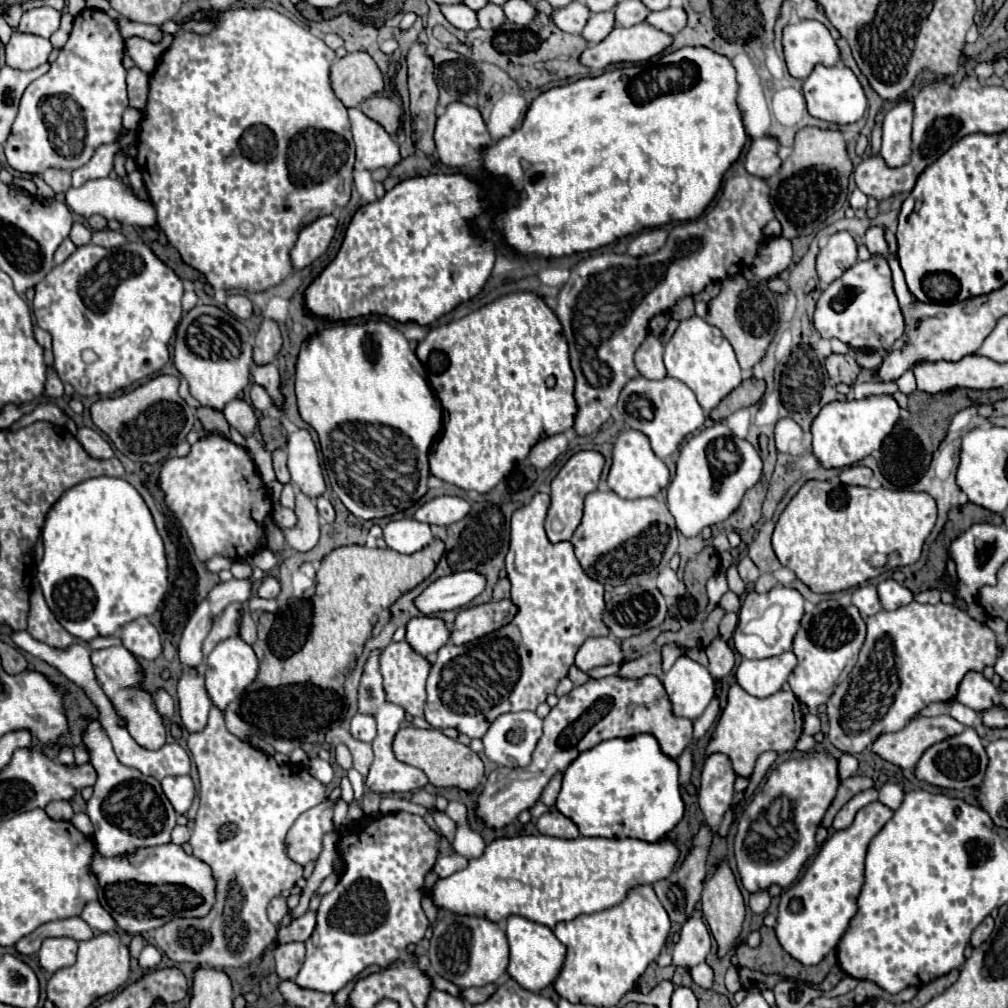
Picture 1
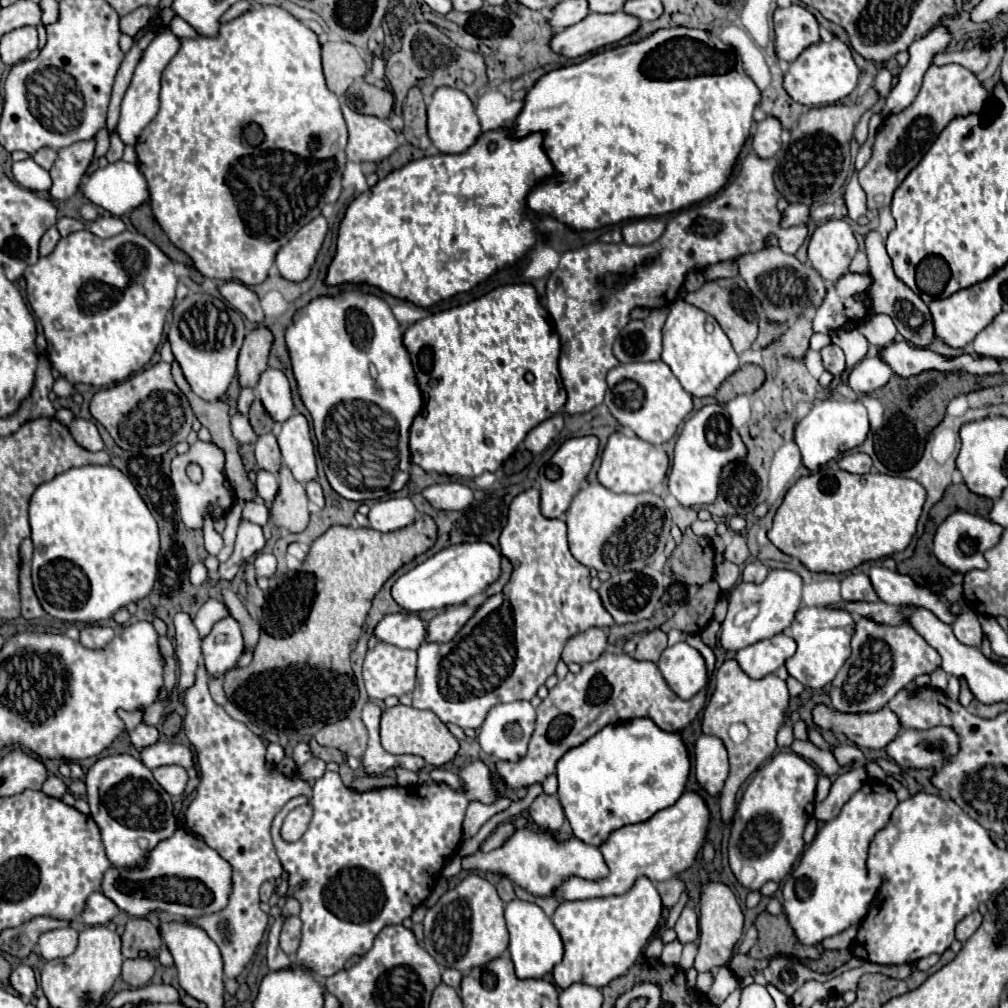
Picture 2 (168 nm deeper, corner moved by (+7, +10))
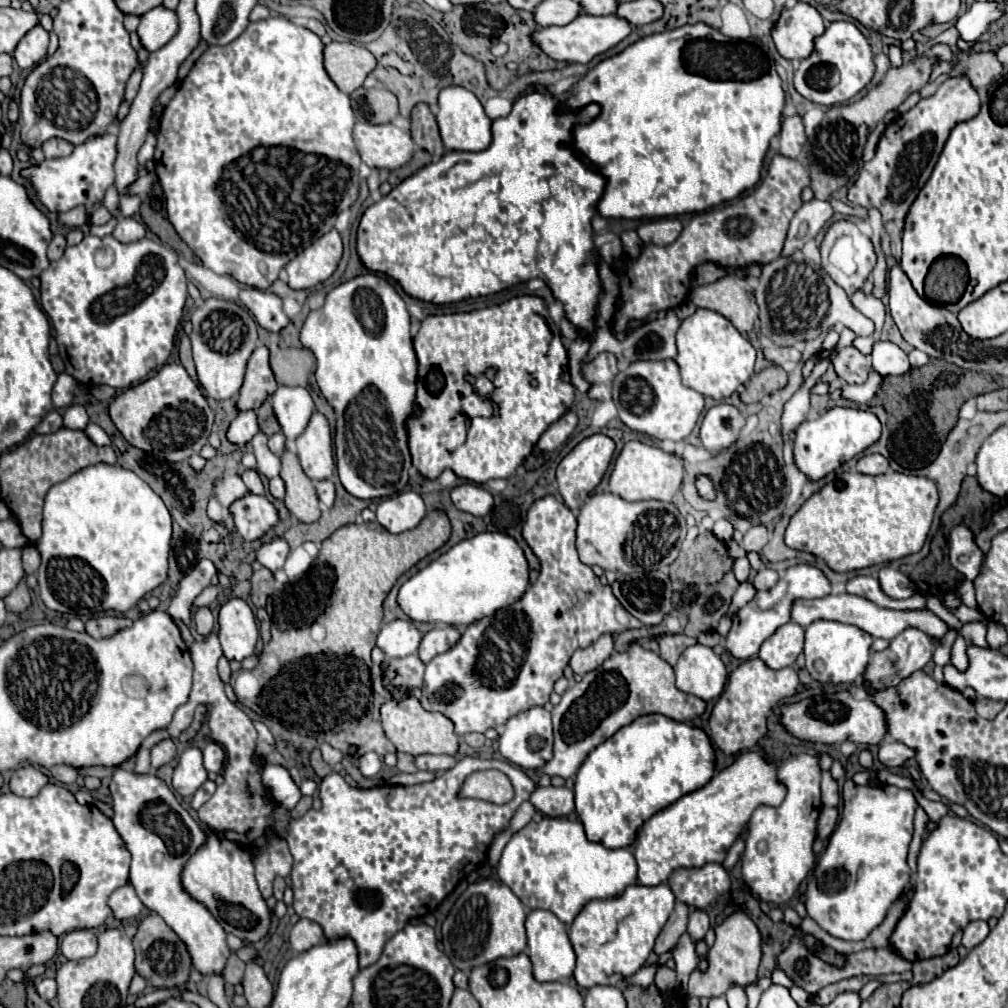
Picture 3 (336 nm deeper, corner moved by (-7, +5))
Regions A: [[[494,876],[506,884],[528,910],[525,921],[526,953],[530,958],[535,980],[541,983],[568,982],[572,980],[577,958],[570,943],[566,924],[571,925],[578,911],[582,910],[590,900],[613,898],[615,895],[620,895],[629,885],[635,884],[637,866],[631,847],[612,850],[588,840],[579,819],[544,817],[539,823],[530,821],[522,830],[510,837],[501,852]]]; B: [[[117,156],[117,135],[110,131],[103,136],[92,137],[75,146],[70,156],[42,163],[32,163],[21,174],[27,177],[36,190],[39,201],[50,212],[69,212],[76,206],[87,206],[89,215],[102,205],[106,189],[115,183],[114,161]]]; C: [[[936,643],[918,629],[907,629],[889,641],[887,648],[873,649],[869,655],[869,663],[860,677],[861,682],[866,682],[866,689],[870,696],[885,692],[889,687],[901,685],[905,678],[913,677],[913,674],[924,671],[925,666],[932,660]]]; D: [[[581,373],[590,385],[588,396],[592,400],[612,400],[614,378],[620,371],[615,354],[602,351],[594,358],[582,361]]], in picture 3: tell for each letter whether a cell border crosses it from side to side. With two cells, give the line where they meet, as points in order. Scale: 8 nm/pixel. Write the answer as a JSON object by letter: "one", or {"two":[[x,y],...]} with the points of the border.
{"A":{"two":[[528,911],[536,907],[547,909],[565,925]]},"B":"one","C":"one","D":"one"}

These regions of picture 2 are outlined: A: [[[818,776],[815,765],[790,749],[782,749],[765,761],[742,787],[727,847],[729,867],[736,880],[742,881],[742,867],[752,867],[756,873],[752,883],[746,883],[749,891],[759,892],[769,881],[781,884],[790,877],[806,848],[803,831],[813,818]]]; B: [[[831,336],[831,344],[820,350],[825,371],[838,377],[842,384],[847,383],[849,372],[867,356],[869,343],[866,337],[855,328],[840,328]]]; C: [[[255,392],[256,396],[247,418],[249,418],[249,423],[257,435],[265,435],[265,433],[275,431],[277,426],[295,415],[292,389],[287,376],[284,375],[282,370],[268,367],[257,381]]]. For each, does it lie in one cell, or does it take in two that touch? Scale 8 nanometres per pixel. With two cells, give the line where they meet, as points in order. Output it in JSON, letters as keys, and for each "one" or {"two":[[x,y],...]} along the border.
{"A":"one","B":{"two":[[831,344],[835,344],[844,354],[844,370],[840,375]]},"C":{"two":[[256,394],[265,410],[276,426]]}}

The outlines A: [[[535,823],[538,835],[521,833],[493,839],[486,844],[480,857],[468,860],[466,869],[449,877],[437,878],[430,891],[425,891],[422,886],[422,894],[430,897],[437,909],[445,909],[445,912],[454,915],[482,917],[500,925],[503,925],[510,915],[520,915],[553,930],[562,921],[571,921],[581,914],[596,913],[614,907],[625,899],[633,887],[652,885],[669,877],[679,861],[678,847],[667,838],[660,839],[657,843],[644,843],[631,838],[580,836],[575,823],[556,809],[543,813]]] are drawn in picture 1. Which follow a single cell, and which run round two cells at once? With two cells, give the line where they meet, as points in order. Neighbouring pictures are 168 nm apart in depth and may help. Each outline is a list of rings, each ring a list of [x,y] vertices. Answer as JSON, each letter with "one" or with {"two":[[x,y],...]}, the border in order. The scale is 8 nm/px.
{"A":{"two":[[539,834],[567,839],[579,836]]}}

